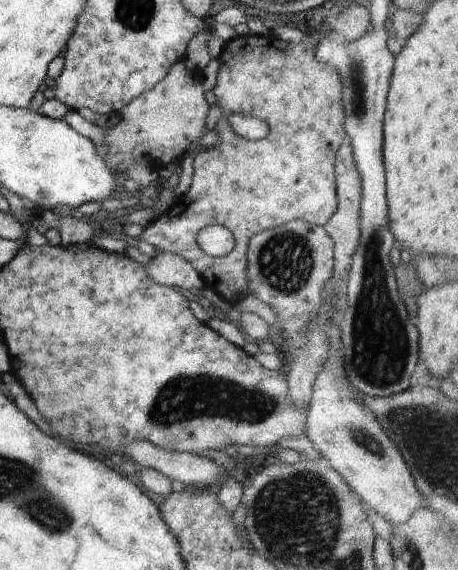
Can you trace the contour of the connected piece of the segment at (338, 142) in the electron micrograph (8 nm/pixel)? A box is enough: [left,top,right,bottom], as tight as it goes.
[136,34,348,306]

